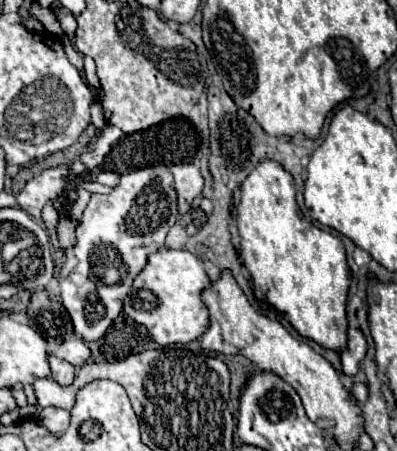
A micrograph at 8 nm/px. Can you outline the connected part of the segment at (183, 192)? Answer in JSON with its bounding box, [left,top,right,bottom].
[170,165,204,215]

